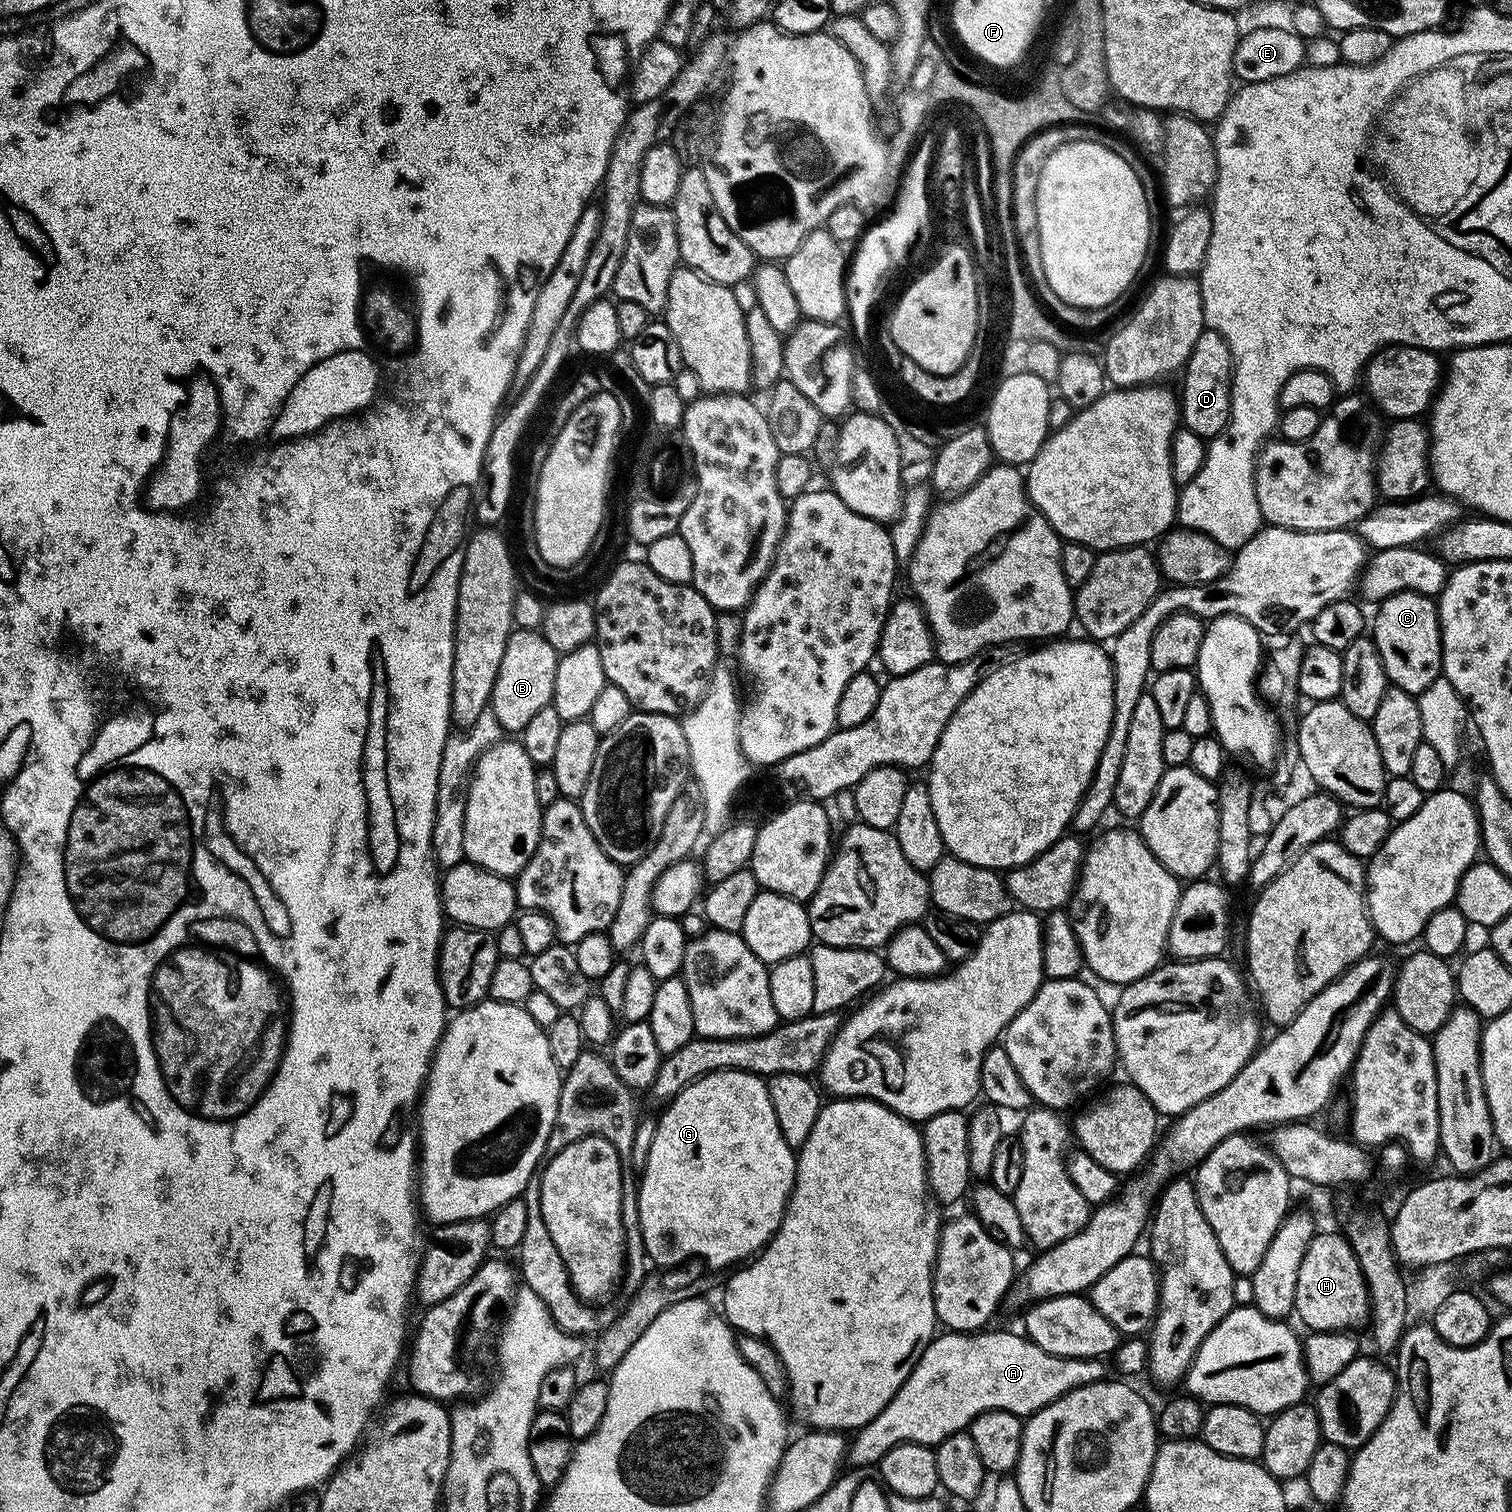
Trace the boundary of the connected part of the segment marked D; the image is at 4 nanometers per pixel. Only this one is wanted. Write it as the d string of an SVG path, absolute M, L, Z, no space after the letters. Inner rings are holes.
M1205 330L1194 342L1190 358L1182 369L1184 385L1178 388L1178 416L1183 427L1194 434L1211 438L1224 431L1232 405L1232 355L1230 346L1218 333Z

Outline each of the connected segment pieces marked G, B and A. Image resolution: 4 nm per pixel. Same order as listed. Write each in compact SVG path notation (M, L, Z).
M707 1072L692 1084L687 1084L667 1105L664 1113L659 1113L657 1133L651 1143L649 1157L640 1177L640 1197L636 1200L636 1208L640 1211L640 1236L644 1239L644 1248L648 1256L660 1268L676 1268L687 1262L691 1256L705 1260L712 1268L728 1268L743 1265L753 1259L760 1249L765 1248L772 1235L780 1228L784 1212L788 1208L788 1200L792 1197L792 1187L796 1185L797 1153L782 1138L782 1130L778 1130L778 1118L774 1118L774 1106L770 1102L768 1085L753 1072Z
M516 628L506 642L506 654L502 654L502 666L498 666L498 678L494 682L490 715L508 734L518 734L542 710L551 704L554 694L554 674L558 670L558 654L543 632Z
M948 1330L943 1333L945 1336L940 1334L932 1339L926 1346L922 1358L906 1378L906 1382L898 1390L898 1394L894 1394L890 1403L865 1428L859 1429L853 1435L856 1437L851 1437L847 1463L853 1469L868 1470L871 1469L871 1464L872 1467L879 1465L880 1459L899 1444L929 1446L941 1444L946 1438L950 1438L950 1434L965 1431L974 1418L990 1410L1008 1410L1010 1414L1027 1418L1047 1406L1051 1400L1064 1396L1070 1390L1082 1384L1098 1384L1109 1375L1103 1359L1075 1360L1069 1356L1055 1356L1042 1350L1042 1346L1038 1346L1019 1331L1018 1333L992 1331L981 1330L969 1334Z

